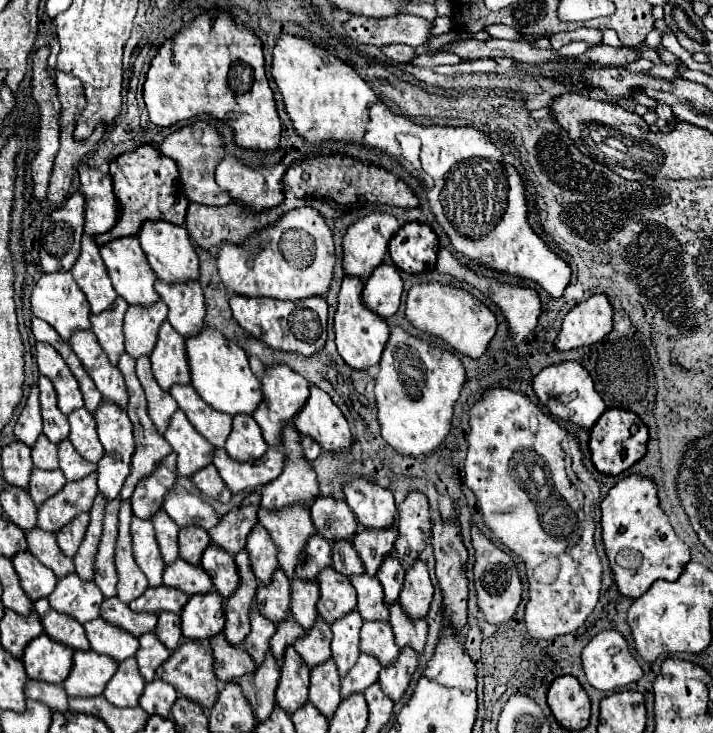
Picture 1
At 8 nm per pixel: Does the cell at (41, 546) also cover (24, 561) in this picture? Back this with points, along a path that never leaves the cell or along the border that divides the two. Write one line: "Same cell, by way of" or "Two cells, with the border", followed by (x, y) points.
Two cells, with the border (28, 551), (39, 562), (50, 568), (58, 581)

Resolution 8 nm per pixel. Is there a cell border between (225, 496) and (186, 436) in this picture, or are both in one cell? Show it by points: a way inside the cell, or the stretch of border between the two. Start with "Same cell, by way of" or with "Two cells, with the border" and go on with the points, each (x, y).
Two cells, with the border (191, 479), (193, 474), (196, 474), (199, 470), (212, 463)

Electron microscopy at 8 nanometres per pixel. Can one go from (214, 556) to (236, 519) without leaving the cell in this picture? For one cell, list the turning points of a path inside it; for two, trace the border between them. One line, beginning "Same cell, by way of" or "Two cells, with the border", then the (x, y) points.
Two cells, with the border (212, 543), (219, 546), (219, 548), (225, 550), (225, 552), (230, 552), (235, 557)

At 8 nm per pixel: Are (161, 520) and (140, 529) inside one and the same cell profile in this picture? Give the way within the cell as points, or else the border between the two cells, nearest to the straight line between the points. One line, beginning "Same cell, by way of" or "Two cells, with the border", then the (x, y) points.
Two cells, with the border (151, 521), (154, 526), (154, 535), (156, 535), (158, 547), (160, 548), (162, 554), (162, 559), (165, 561), (166, 565)

